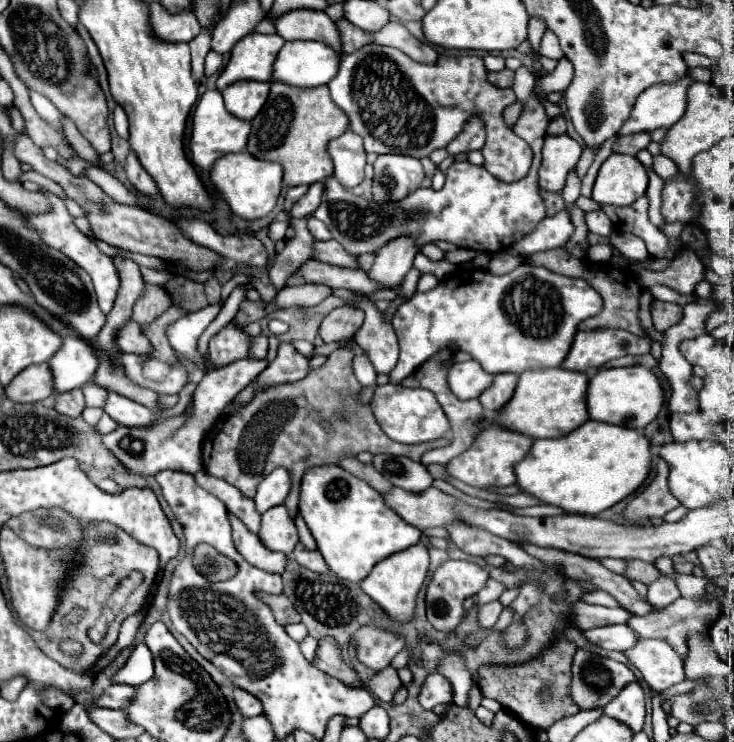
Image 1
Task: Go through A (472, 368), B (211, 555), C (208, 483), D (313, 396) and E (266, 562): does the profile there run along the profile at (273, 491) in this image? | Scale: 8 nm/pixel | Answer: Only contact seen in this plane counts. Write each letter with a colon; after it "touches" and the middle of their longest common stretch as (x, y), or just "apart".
A: apart
B: apart
C: touches (256, 507)
D: touches (269, 473)
E: apart

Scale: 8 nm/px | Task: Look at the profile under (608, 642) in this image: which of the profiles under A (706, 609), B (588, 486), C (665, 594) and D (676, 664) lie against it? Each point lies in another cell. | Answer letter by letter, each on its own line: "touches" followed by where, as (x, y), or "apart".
A: touches (634, 631)
B: apart
C: apart
D: touches (634, 646)

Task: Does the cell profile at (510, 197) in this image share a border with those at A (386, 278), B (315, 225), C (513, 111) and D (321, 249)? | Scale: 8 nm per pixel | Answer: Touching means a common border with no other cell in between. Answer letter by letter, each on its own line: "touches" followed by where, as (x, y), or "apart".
A: touches (397, 238)
B: touches (324, 225)
C: touches (518, 118)
D: touches (344, 248)

